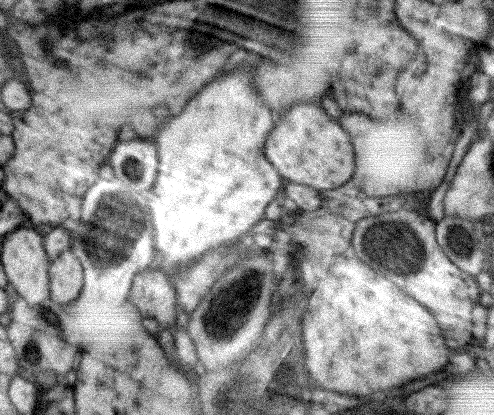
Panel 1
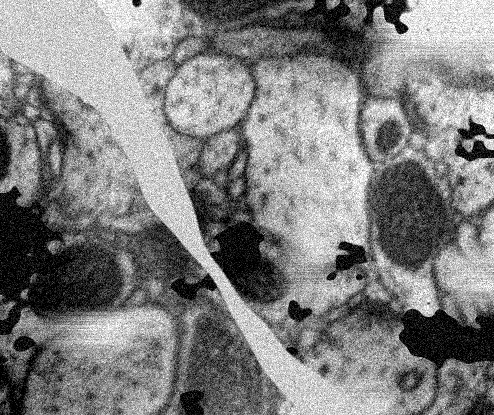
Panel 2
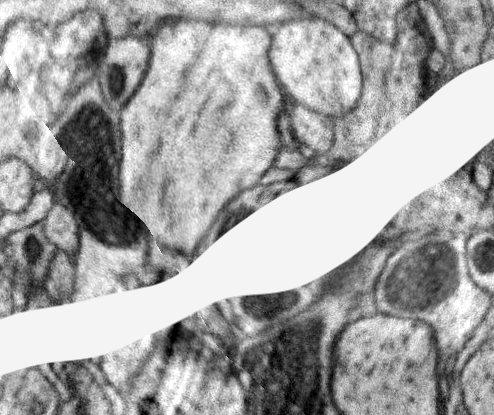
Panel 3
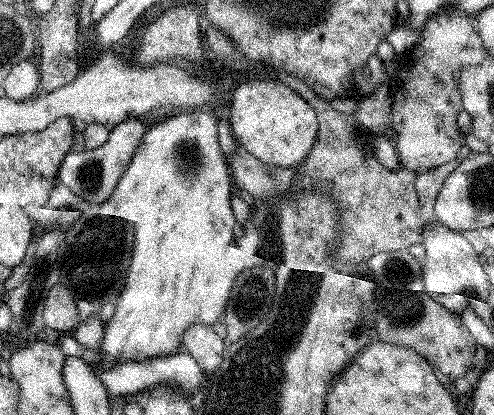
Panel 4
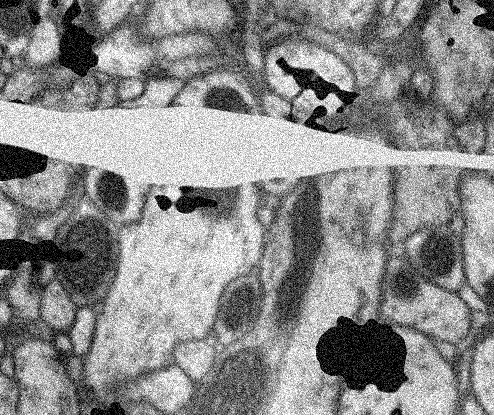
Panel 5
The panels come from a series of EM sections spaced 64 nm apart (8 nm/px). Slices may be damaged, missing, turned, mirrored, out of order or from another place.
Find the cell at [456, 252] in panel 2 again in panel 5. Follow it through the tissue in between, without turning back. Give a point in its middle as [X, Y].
[59, 311]

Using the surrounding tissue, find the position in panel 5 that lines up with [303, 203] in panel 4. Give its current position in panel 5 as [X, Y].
[340, 188]

